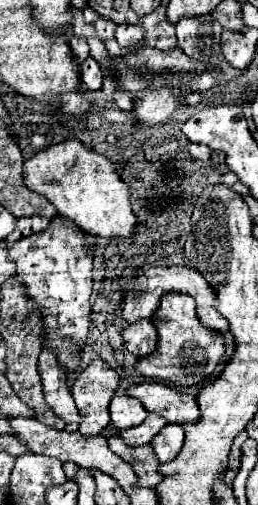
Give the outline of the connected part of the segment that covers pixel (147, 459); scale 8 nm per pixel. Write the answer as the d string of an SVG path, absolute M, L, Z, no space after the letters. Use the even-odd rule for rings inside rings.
M109 435L107 441L113 453L119 455L123 461L127 461L133 467L137 475L135 487L157 487L161 483L161 475L157 473L159 461L153 457L151 445L131 447L131 445L125 445L119 435Z

